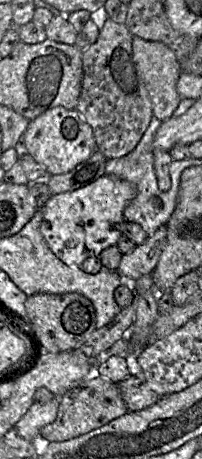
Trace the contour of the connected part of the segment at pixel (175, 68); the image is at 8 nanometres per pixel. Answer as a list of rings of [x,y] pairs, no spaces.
[[[133,37],[132,51],[134,63],[152,102],[153,116],[162,122],[168,120],[173,117],[181,101],[177,82],[182,70],[173,51],[161,42],[147,41],[139,37]]]

